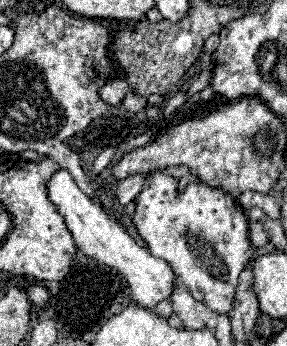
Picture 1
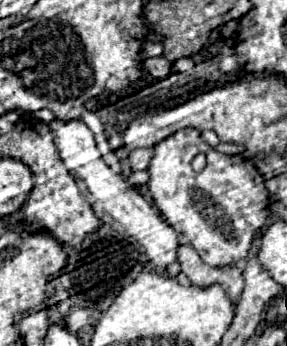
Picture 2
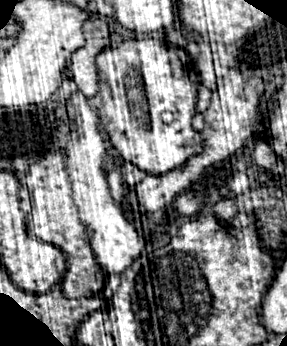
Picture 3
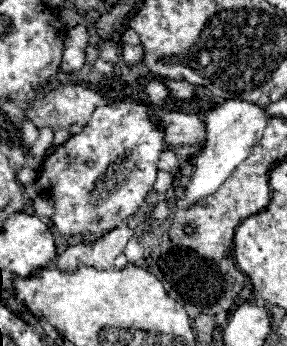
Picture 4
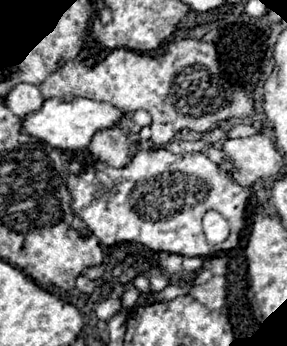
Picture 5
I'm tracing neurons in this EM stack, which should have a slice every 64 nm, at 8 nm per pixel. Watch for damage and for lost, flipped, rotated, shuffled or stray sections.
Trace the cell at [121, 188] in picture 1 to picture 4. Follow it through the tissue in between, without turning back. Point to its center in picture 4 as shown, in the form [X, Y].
[169, 159]

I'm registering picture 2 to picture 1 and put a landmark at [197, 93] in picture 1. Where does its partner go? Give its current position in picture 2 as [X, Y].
[220, 62]

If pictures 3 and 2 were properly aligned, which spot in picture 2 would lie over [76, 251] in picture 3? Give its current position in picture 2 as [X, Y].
[40, 163]

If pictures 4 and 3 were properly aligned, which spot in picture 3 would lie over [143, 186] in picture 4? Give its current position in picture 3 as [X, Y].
[119, 141]

